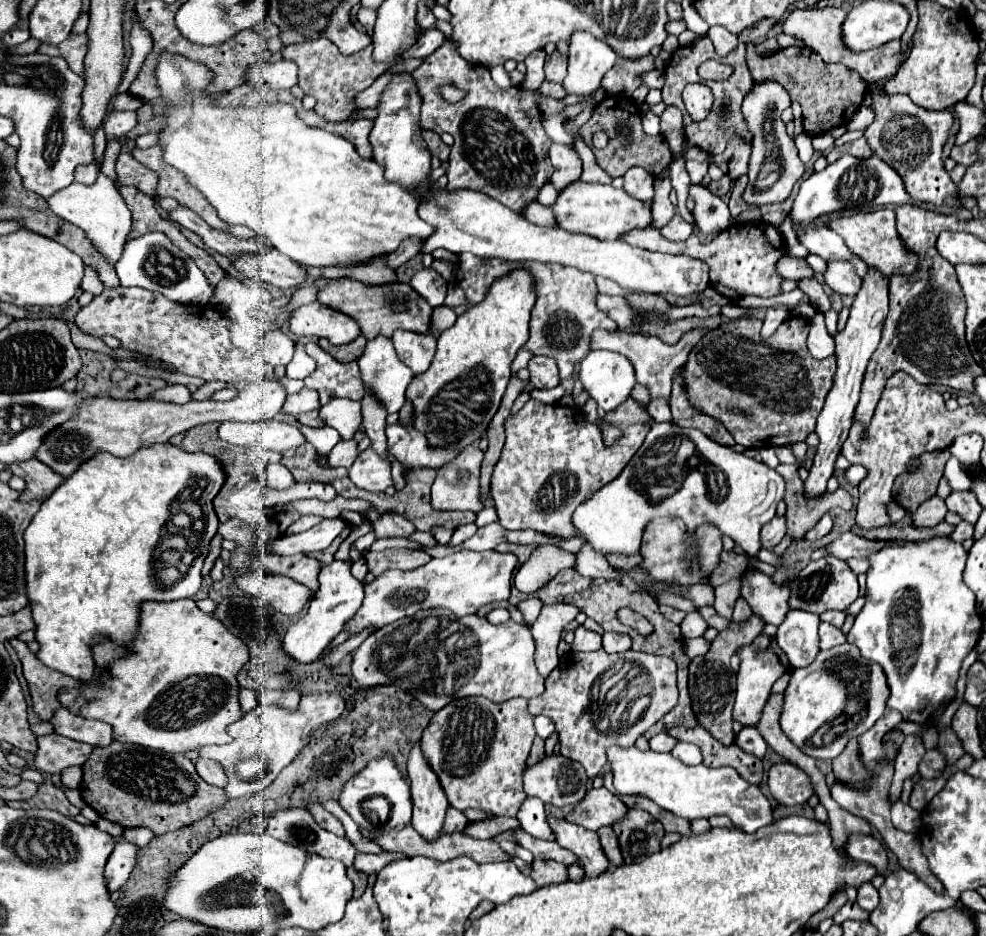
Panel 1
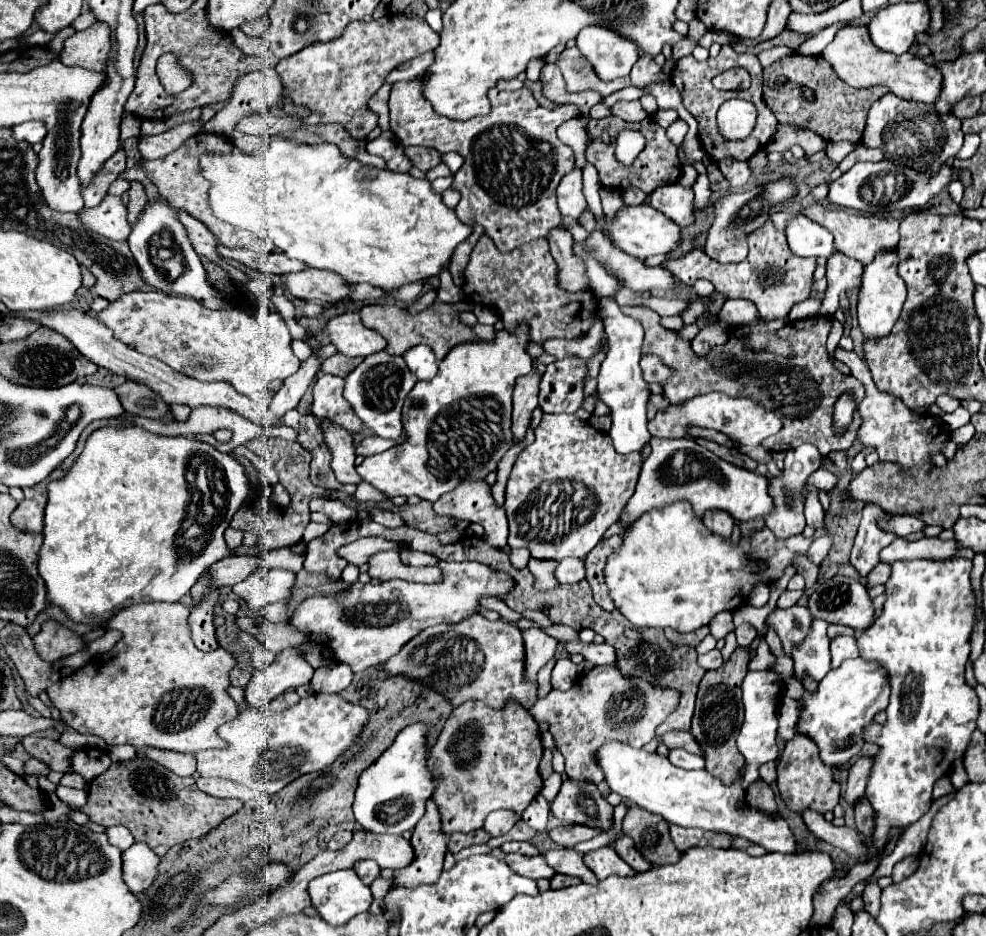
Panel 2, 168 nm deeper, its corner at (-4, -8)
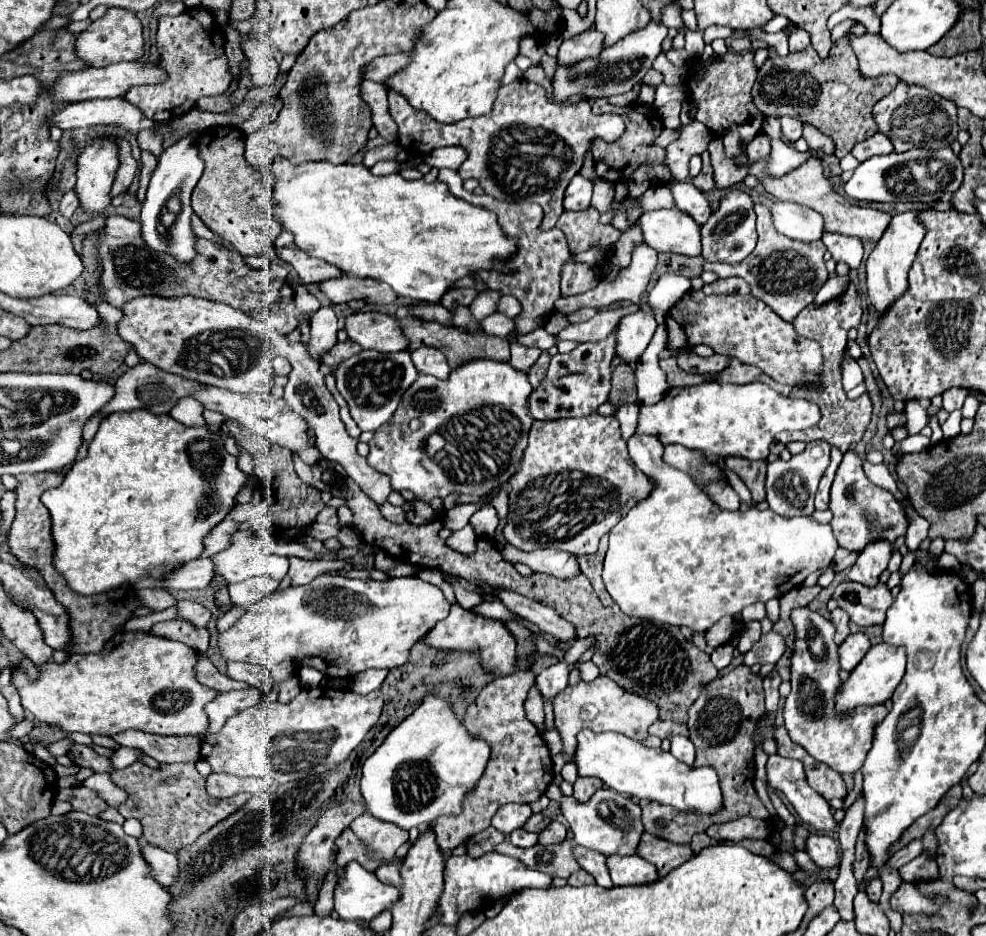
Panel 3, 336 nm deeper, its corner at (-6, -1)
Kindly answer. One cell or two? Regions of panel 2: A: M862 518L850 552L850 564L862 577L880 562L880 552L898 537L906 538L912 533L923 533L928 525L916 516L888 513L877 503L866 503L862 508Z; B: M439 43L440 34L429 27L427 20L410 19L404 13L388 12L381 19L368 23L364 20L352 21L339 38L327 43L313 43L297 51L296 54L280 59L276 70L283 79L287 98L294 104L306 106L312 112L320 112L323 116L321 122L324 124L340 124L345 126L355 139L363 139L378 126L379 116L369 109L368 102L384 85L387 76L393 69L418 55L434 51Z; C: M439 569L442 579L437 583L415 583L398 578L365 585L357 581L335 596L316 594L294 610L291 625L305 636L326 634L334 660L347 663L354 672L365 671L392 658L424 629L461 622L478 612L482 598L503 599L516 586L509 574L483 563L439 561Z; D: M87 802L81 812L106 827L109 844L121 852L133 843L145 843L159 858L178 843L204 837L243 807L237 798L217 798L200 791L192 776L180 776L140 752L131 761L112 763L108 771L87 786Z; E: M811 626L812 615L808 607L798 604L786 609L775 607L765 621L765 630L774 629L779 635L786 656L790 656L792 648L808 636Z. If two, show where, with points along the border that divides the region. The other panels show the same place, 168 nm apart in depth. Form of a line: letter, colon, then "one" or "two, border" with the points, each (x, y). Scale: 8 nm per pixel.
A: two, border (888, 513), (877, 523), (883, 529), (892, 531), (898, 536)
B: one
C: one
D: two, border (106, 828), (120, 824), (130, 833), (135, 842)
E: one

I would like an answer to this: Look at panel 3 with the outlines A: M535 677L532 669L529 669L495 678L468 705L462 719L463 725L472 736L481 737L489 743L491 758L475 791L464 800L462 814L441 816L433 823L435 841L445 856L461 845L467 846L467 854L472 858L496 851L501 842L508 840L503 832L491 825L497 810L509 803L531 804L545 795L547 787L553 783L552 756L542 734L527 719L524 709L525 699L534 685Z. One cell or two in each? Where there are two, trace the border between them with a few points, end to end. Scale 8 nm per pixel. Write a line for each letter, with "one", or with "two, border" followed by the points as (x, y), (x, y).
A: two, border (492, 825), (474, 834), (466, 844)

